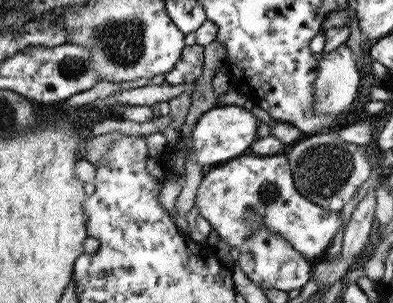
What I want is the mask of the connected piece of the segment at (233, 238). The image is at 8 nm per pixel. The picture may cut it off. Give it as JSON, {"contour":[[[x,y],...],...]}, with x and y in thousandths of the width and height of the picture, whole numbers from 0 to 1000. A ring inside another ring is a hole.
{"contour":[[[720,505],[672,518],[623,508],[555,551],[527,558],[499,634],[499,677],[509,693],[511,713],[532,729],[557,785],[585,805],[588,815],[611,818],[628,795],[628,785],[646,772],[641,719],[656,713],[667,726],[667,739],[687,766],[712,772],[740,809],[746,825],[763,832],[781,858],[796,865],[809,865],[819,855],[847,782],[863,762],[875,766],[883,733],[888,733],[870,713],[870,700],[827,693],[819,680],[786,667],[756,634],[748,617],[746,571],[738,558],[738,528]]]}

